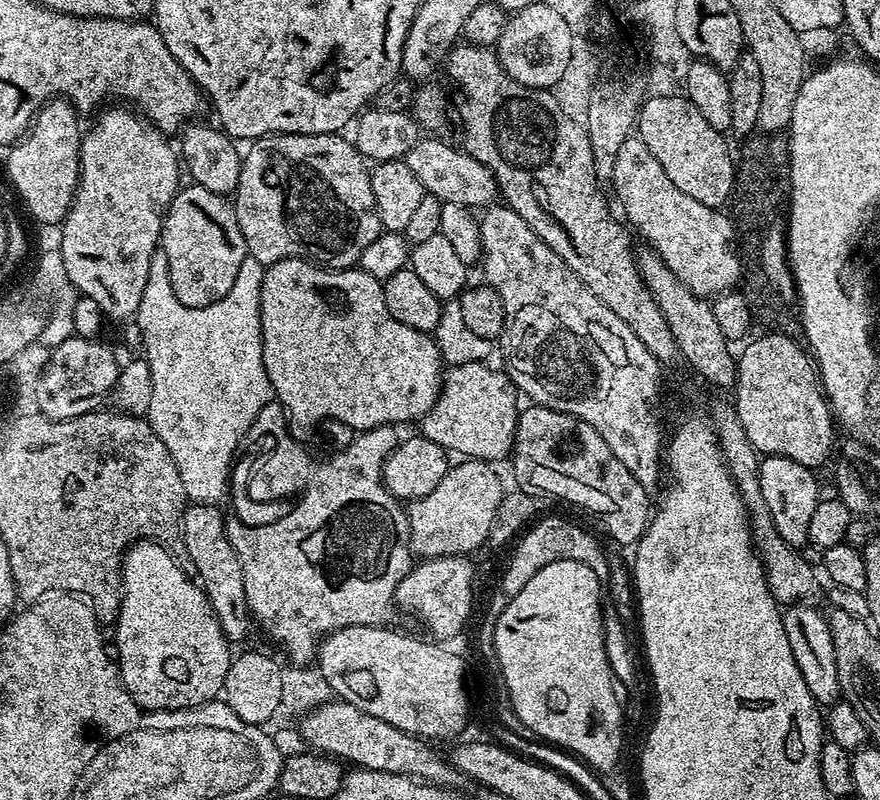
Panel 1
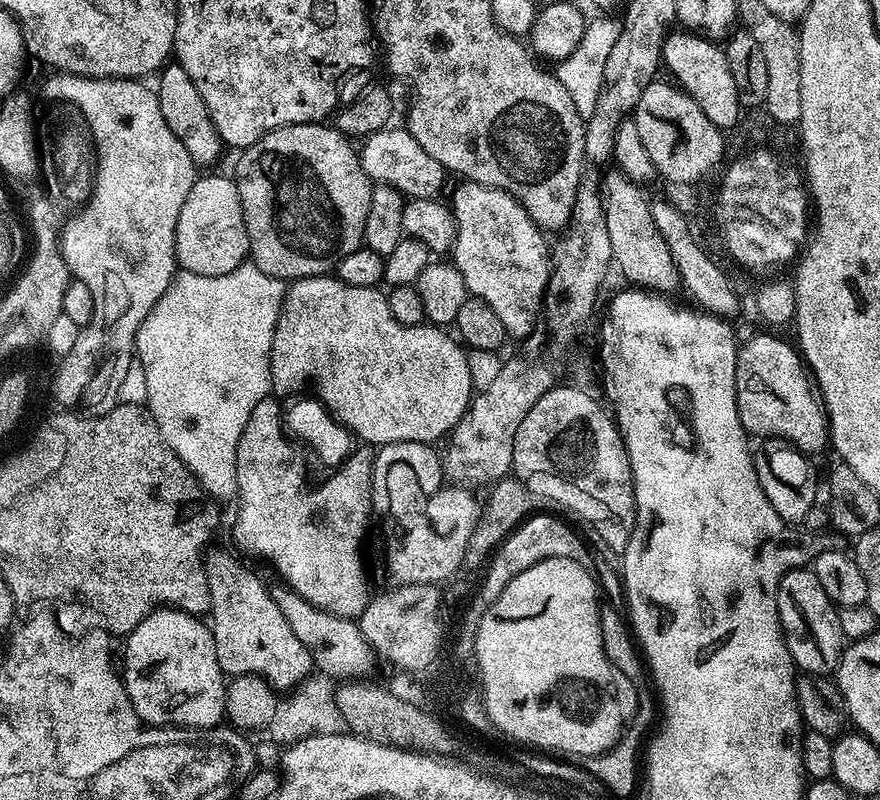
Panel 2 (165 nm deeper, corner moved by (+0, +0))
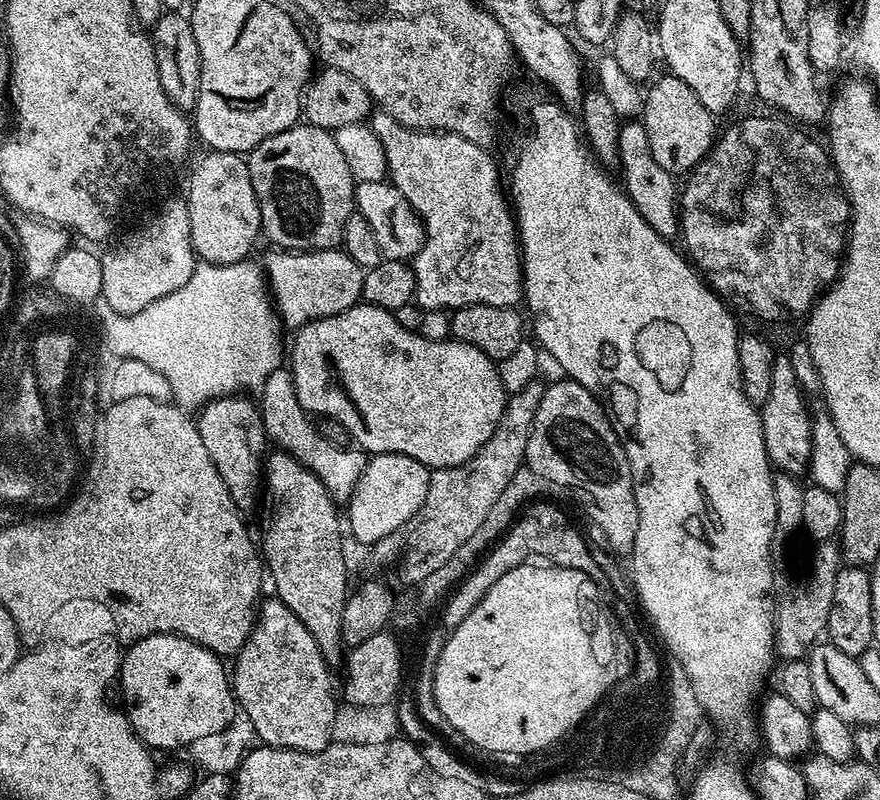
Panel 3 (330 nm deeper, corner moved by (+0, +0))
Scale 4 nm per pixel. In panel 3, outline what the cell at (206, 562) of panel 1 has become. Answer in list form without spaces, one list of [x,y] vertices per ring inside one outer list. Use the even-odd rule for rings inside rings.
[[[275,598],[267,600],[259,605],[252,633],[234,657],[236,669],[231,669],[230,679],[236,703],[253,723],[256,739],[261,745],[299,752],[320,752],[333,743],[332,731],[338,709],[338,701],[332,693],[332,676],[328,673],[329,661],[324,659],[318,642],[314,642],[314,634],[306,630],[304,623],[282,601]]]

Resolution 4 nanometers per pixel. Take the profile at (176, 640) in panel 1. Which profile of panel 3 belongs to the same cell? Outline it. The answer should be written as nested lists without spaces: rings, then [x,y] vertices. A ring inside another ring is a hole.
[[[154,634],[127,645],[120,661],[118,685],[124,691],[128,721],[145,748],[184,750],[195,739],[218,734],[231,722],[238,705],[224,664],[221,657],[185,636]]]

